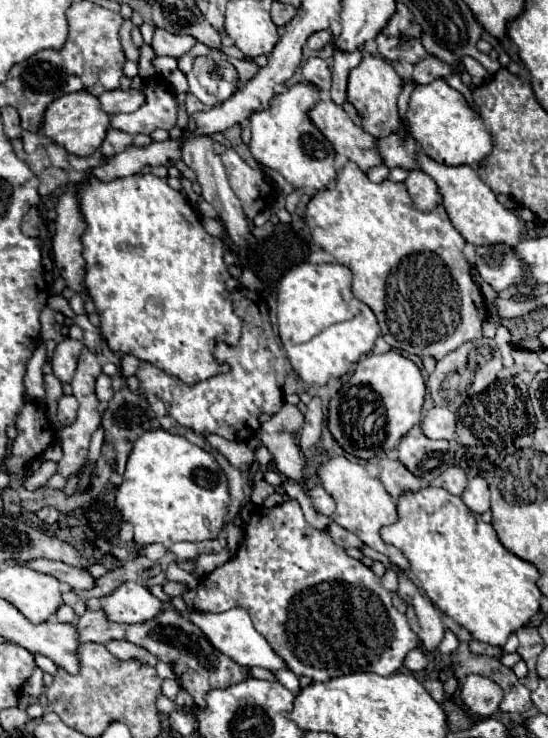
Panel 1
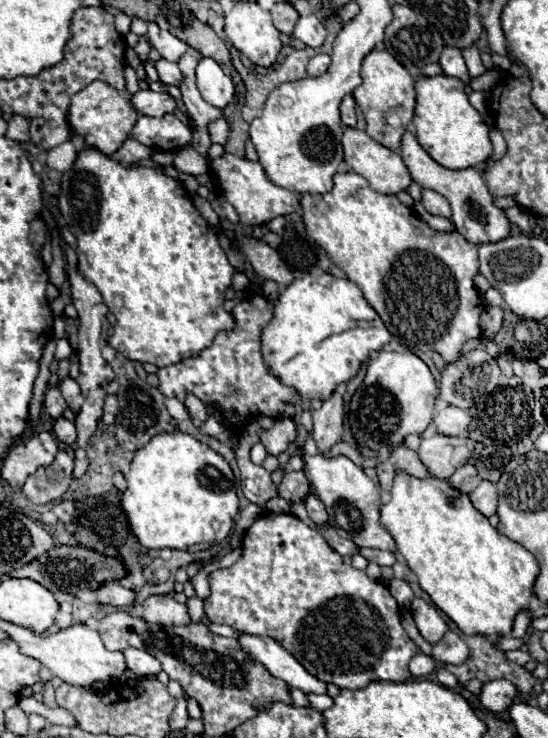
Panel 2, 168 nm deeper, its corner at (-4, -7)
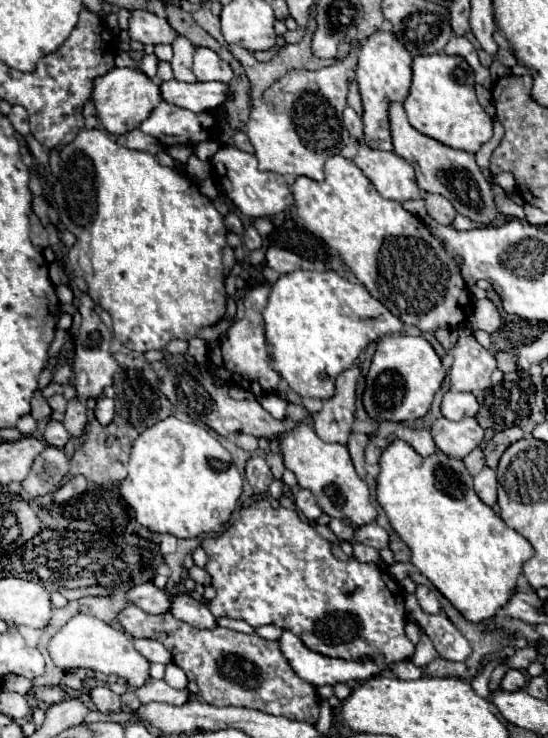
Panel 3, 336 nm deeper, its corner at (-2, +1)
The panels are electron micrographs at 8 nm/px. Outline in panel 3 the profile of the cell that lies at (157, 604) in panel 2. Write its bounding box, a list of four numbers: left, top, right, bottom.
[170,594,216,628]

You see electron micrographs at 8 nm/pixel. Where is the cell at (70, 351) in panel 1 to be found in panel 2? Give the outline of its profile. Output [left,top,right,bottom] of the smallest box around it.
[60,378,84,414]

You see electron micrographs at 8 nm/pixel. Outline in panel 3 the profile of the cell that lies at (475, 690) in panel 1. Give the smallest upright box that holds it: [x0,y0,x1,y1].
[500,670,526,692]

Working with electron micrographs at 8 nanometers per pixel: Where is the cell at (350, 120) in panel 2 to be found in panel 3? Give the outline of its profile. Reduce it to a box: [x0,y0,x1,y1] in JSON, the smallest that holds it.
[344,106,362,142]

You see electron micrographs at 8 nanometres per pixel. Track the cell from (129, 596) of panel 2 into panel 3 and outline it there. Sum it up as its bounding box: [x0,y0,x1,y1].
[126,582,170,614]

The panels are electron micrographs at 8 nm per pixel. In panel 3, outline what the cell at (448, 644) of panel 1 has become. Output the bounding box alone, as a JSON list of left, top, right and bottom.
[404,594,472,662]

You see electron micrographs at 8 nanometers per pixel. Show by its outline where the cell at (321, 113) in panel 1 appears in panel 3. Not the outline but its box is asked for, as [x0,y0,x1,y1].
[354,140,422,202]

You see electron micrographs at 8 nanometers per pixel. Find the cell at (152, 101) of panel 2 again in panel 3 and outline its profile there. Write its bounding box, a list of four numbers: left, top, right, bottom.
[160,80,226,112]

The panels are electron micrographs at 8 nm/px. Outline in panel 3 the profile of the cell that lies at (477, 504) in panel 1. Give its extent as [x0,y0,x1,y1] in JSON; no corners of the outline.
[474,468,496,506]

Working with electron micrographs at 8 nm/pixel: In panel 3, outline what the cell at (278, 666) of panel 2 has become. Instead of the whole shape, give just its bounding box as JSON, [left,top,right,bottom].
[276,632,384,686]

